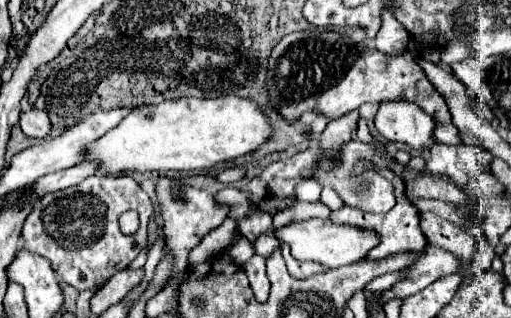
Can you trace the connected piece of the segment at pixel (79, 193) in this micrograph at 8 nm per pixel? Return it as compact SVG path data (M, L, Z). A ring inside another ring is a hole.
M94 175L80 185L46 195L34 207L22 229L24 247L50 259L56 275L68 285L80 291L98 291L146 247L146 225L152 209L150 197L130 175ZM128 209L140 215L140 227L134 235L124 235L118 227L118 217Z

